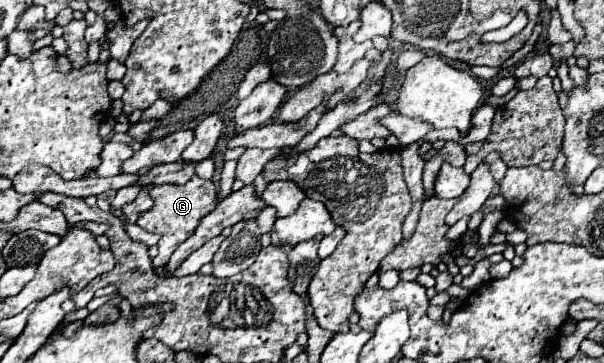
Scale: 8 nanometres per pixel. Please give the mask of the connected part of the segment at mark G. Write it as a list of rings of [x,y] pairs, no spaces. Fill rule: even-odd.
[[[199,176],[191,178],[187,184],[183,186],[173,186],[173,184],[163,184],[163,186],[153,186],[149,190],[149,196],[153,198],[153,208],[149,212],[145,212],[139,220],[137,226],[141,226],[147,232],[155,232],[161,236],[159,240],[159,254],[153,258],[153,268],[165,266],[173,254],[173,250],[187,240],[187,236],[191,236],[191,232],[195,230],[195,226],[199,224],[199,220],[211,212],[211,208],[215,208],[217,204],[217,190],[215,184],[211,180],[203,180]]]

